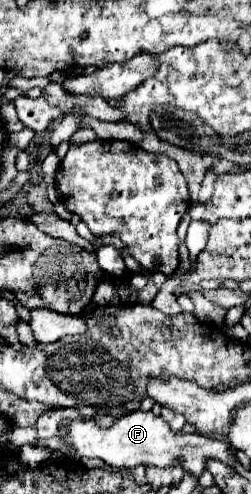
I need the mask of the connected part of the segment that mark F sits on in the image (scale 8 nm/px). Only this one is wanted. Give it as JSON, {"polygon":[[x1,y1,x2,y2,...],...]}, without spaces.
{"polygon":[[133,412,125,414,121,420,117,420,111,428,99,428,93,420,87,422,73,422,69,420,67,424,67,436,63,438,69,442,75,452,71,458,81,460,81,458,101,458,105,464,113,468,135,468,135,466,181,466,187,474,199,478,205,472,207,460,219,460,227,464,229,468,235,470,235,452,229,446,229,442,221,438,211,438,203,434,185,434,185,432,175,432,165,424,161,416,155,416,153,412]]}

